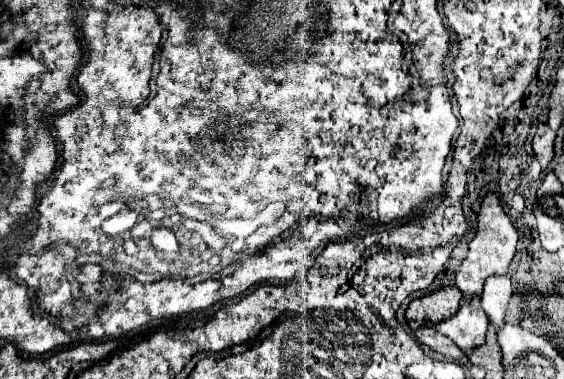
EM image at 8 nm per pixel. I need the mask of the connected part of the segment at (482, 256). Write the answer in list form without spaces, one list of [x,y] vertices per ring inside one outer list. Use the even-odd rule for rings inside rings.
[[[487,193],[481,209],[479,209],[479,227],[477,227],[477,235],[473,237],[473,241],[469,243],[469,253],[457,273],[457,281],[455,285],[459,287],[459,291],[463,293],[463,301],[471,301],[471,297],[481,295],[483,291],[483,283],[489,275],[505,275],[509,269],[511,259],[515,257],[515,247],[517,247],[517,231],[511,225],[507,213],[503,211],[499,197],[495,193]]]

